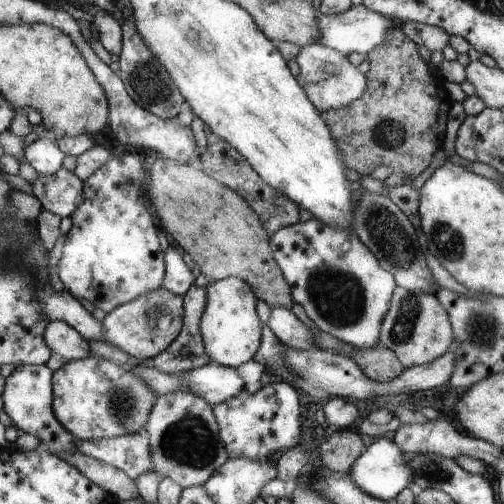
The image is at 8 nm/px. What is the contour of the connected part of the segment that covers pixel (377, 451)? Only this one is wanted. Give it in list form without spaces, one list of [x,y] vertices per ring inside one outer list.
[[[391,435],[383,436],[371,445],[368,444],[362,456],[354,462],[349,474],[352,482],[362,492],[386,502],[392,502],[404,488],[413,488],[414,480],[417,479],[413,466],[407,460],[405,450],[394,442]]]

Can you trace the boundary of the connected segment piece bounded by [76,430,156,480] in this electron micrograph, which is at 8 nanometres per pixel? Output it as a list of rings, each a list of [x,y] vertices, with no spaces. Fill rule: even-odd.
[[[146,430],[118,438],[76,441],[76,447],[81,454],[124,470],[132,480],[138,480],[146,472],[156,473]]]

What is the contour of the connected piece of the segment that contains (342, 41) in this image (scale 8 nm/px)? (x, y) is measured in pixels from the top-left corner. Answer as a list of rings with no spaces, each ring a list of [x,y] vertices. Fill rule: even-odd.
[[[363,4],[360,6],[352,6],[346,12],[335,15],[318,14],[318,28],[321,30],[321,35],[314,44],[321,44],[326,48],[336,50],[336,52],[346,53],[347,55],[360,52],[367,55],[370,50],[374,50],[378,44],[382,44],[386,40],[386,34],[392,28],[400,27],[400,22],[378,14],[373,10],[368,10]]]

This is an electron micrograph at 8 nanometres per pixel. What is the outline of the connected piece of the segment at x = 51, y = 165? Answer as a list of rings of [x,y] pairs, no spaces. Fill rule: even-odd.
[[[54,135],[42,136],[24,147],[24,158],[40,176],[56,174],[63,167],[65,154],[58,148]]]

